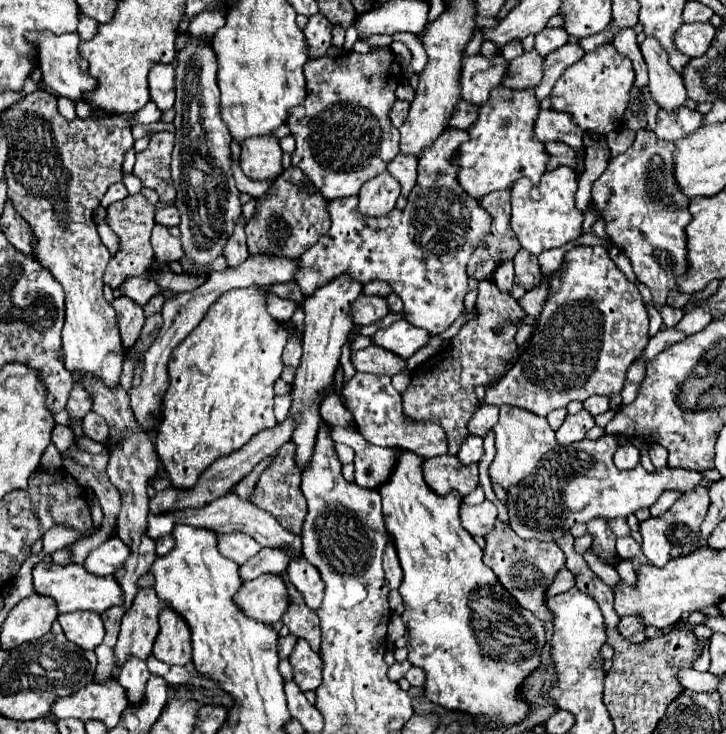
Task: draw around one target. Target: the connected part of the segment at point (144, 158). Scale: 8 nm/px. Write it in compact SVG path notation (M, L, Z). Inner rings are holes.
M156 132L144 152L136 154L134 176L140 178L142 186L158 192L160 202L174 200L174 186L170 178L170 154L174 146L172 132Z

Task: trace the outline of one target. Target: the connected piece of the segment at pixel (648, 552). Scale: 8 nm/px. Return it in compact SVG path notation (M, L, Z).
M698 486L690 490L688 494L682 494L662 516L650 516L648 520L640 522L640 534L642 534L642 552L654 566L664 566L672 558L678 558L682 554L690 554L696 550L696 530L700 530L700 522L704 520L704 514L710 506L708 490Z

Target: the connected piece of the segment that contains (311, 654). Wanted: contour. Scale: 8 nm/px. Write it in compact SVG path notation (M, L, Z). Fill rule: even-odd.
M298 640L288 660L292 664L294 680L298 682L302 692L316 690L322 684L322 662L320 662L320 656L310 648L308 642Z

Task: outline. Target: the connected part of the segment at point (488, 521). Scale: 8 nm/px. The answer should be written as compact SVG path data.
M488 500L476 506L462 502L460 520L464 530L468 530L472 536L484 536L488 534L488 530L492 530L492 524L496 522L496 506Z

